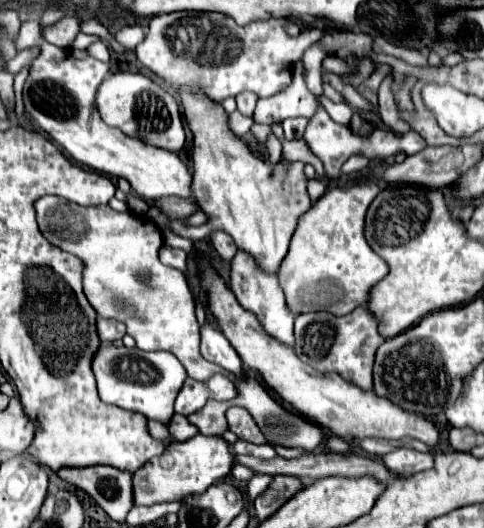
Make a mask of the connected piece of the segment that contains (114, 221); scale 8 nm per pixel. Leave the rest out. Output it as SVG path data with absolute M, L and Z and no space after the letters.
M42 197L36 201L34 207L42 235L58 249L76 255L82 261L84 293L100 317L124 323L128 335L136 339L136 347L140 347L142 351L164 349L174 353L188 371L188 377L196 381L206 381L214 373L226 373L220 365L214 365L200 355L200 326L196 318L194 296L188 289L184 275L178 269L160 263L158 251L164 241L162 241L162 231L152 221L142 221L132 211L118 213L108 205L80 207L60 197Z

